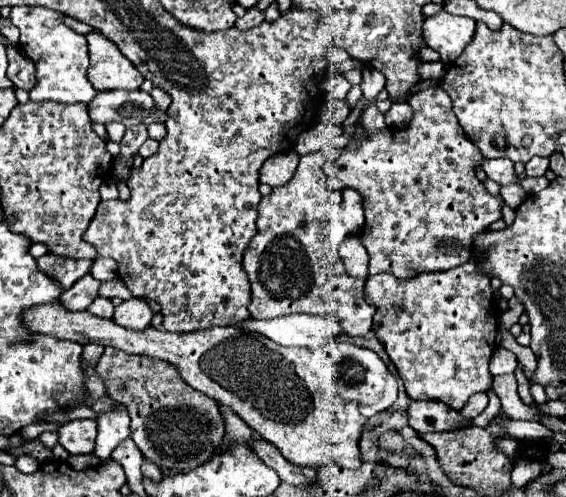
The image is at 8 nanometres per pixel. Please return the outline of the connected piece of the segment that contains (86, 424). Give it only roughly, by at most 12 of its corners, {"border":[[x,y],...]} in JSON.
{"border":[[94,419],[68,421],[58,443],[70,455],[92,453]]}

